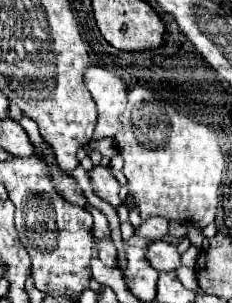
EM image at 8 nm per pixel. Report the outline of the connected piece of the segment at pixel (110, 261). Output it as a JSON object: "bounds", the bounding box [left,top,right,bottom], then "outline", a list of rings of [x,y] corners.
{"bounds":[98,239,118,267],"outline":[[[104,239],[102,243],[98,243],[98,251],[100,251],[100,261],[108,267],[116,267],[118,261],[116,261],[116,247],[112,243],[112,239]]]}

